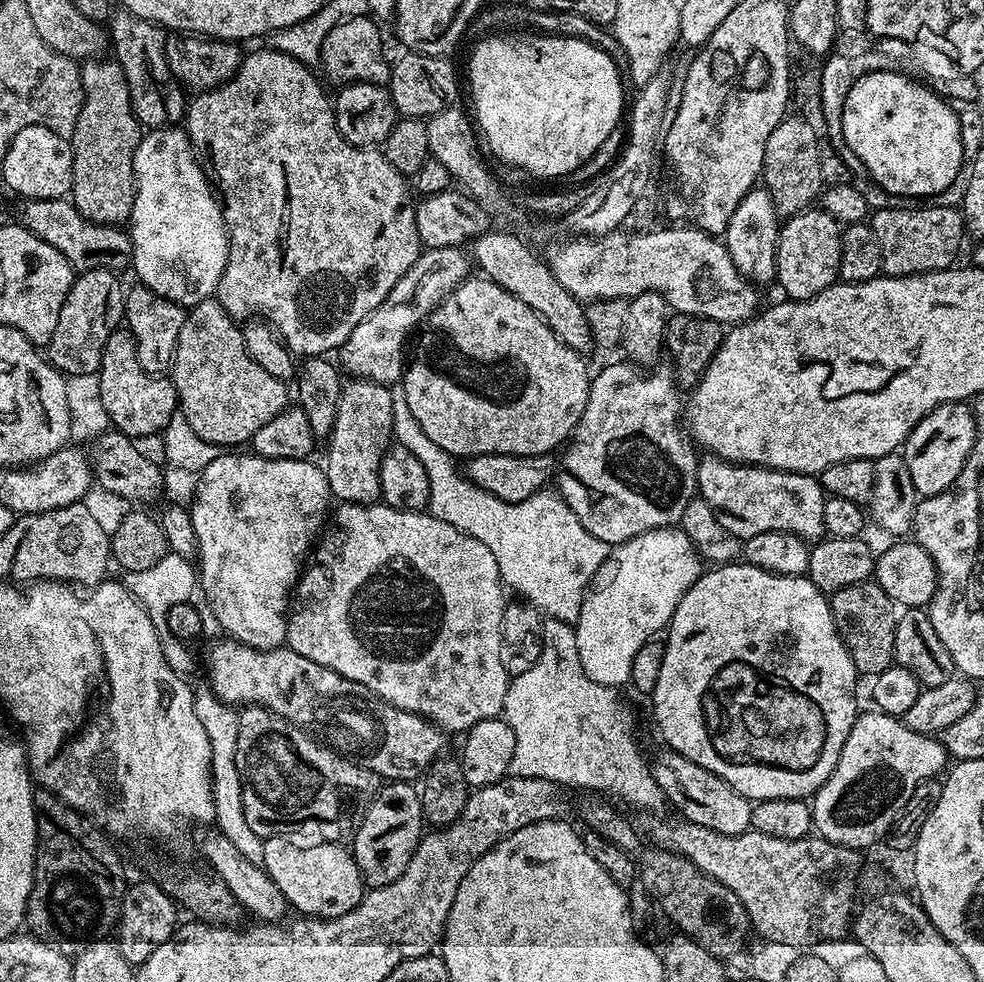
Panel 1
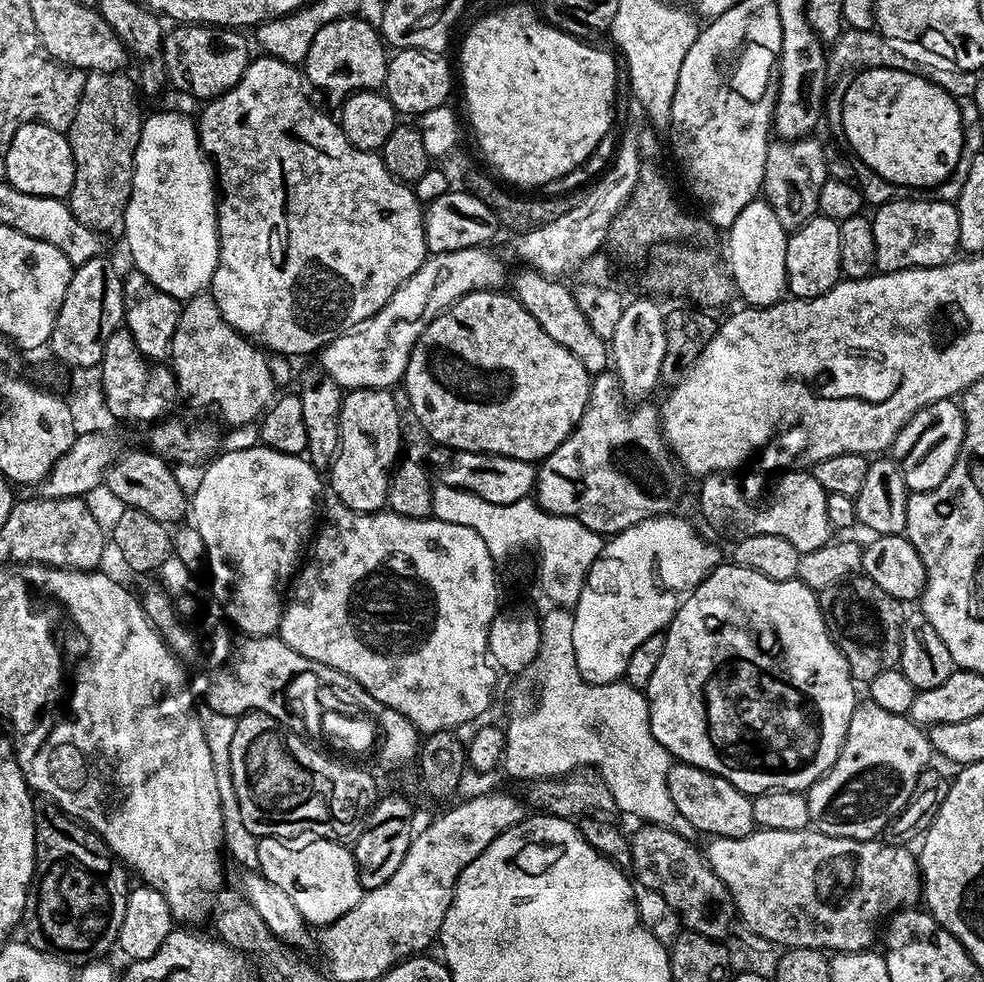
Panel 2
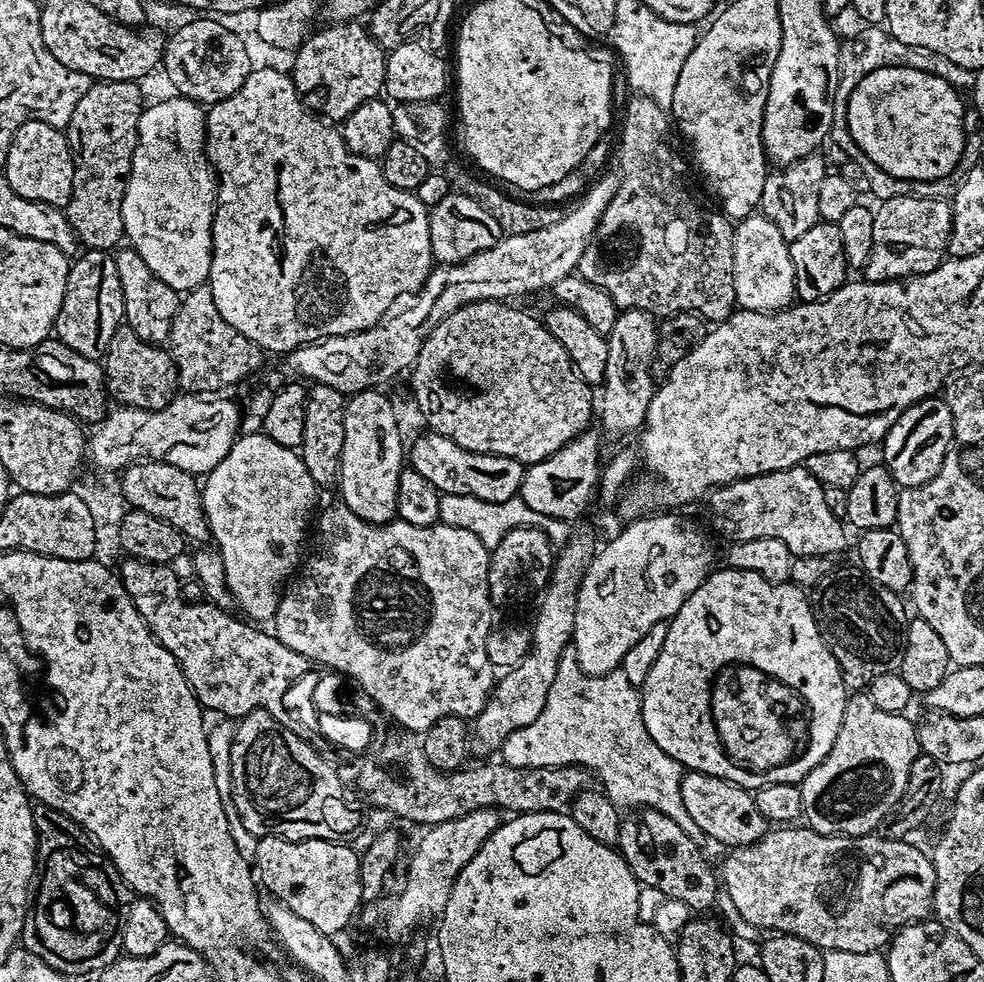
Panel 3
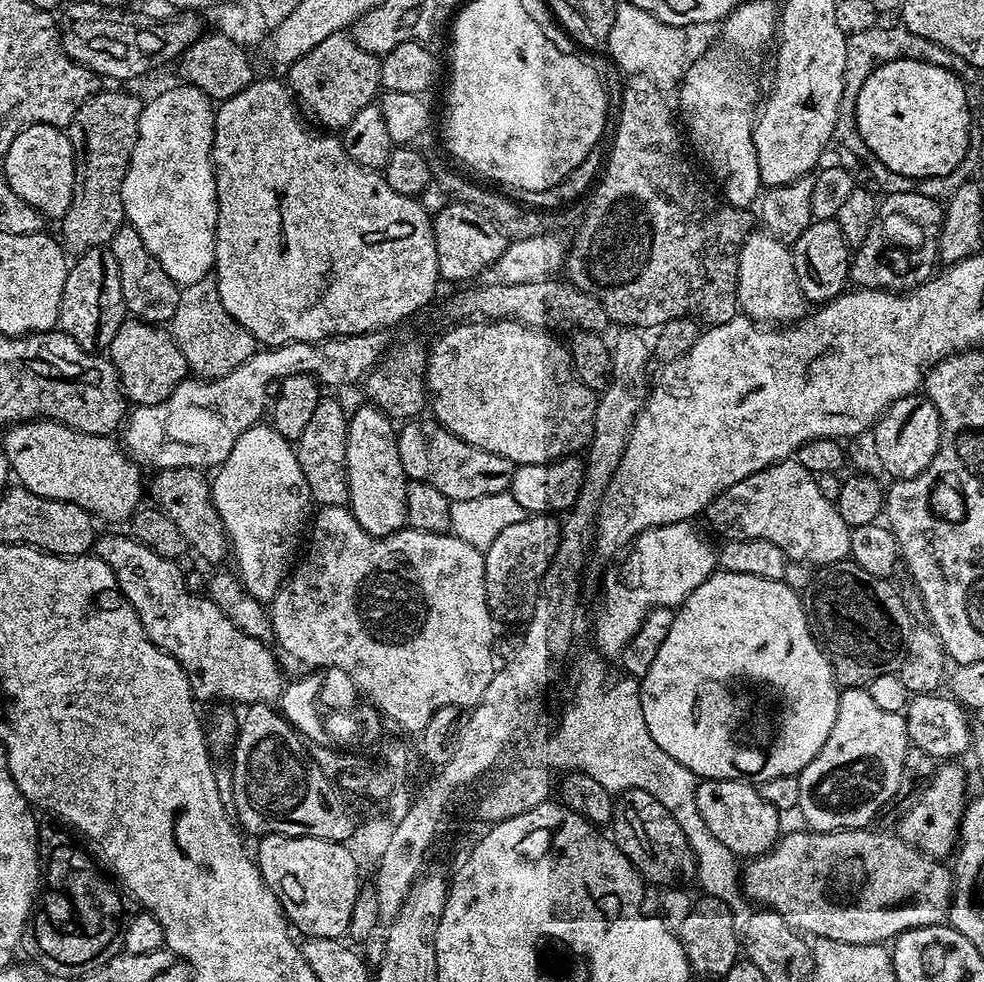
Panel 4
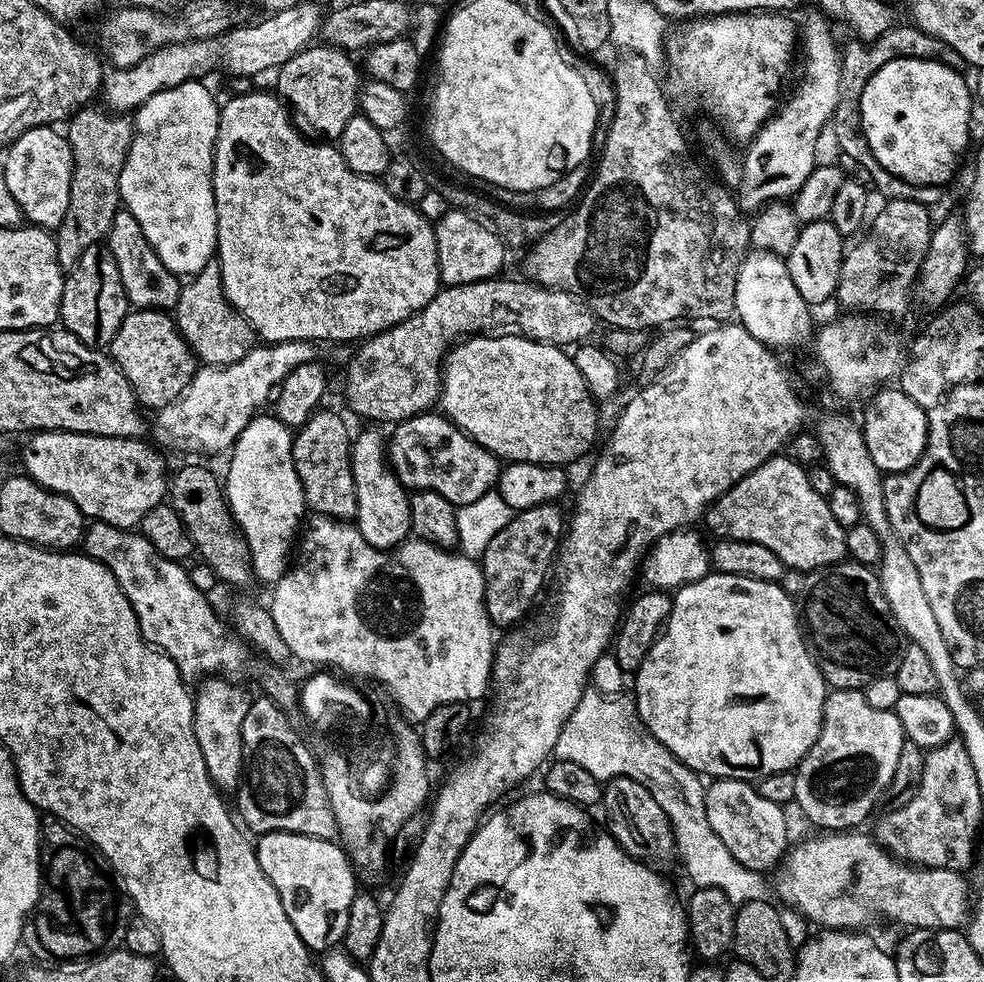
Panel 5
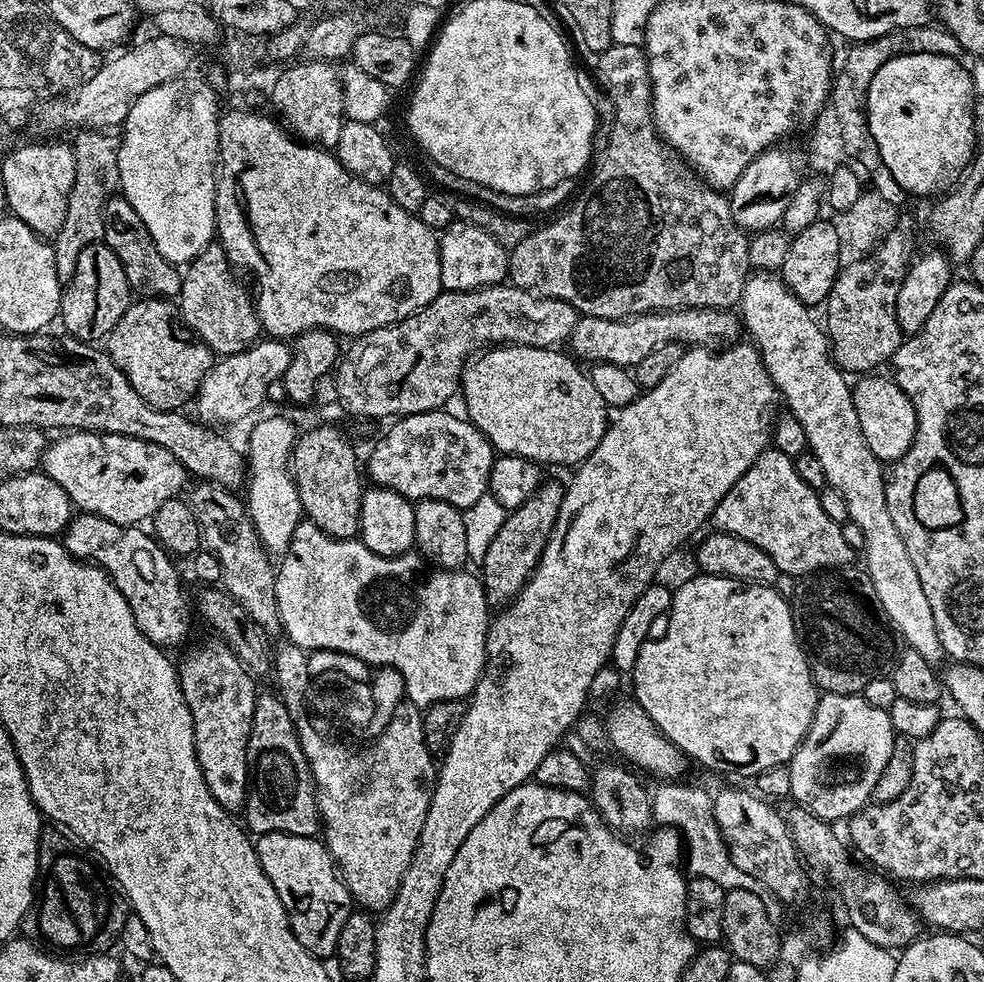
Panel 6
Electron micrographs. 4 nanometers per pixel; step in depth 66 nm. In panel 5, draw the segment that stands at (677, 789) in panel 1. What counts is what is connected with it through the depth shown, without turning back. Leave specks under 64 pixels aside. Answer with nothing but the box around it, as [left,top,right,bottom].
[704,778,790,874]

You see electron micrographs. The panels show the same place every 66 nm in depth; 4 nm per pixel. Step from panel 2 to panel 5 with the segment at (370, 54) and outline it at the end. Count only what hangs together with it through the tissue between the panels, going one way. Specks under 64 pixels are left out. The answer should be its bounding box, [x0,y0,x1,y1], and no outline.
[275,42,361,142]

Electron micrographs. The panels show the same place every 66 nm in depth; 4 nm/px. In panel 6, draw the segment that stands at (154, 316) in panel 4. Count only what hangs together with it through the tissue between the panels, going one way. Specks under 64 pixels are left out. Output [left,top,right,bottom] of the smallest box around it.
[102,194,181,300]

